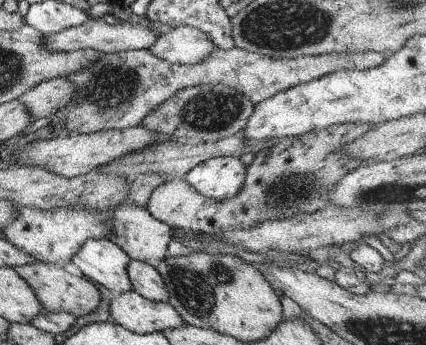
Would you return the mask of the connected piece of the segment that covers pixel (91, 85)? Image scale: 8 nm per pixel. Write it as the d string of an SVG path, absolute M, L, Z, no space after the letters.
M235 46L229 50L216 48L203 62L194 65L172 65L153 56L149 49L108 53L85 70L63 76L65 80L71 80L77 90L73 100L50 117L50 124L61 124L65 135L134 127L141 124L143 118L156 106L171 98L177 91L207 83L234 88L256 105L280 92L329 73L345 69L364 71L375 68L383 64L386 58L386 53L368 50L276 59Z

